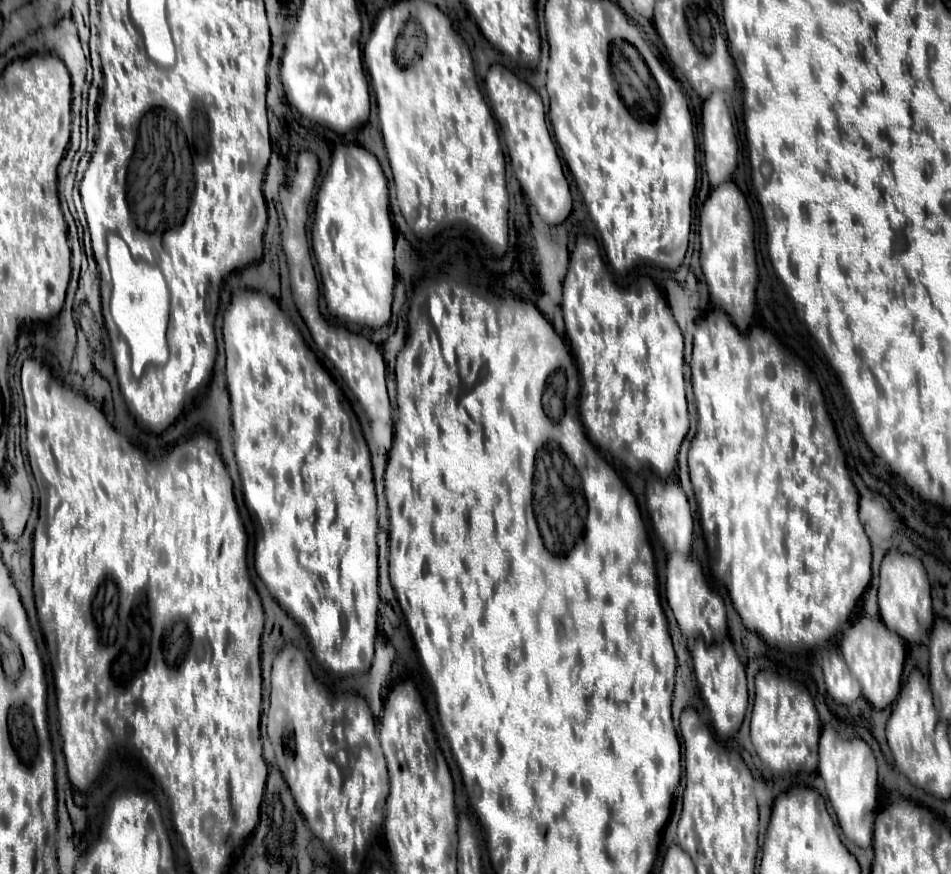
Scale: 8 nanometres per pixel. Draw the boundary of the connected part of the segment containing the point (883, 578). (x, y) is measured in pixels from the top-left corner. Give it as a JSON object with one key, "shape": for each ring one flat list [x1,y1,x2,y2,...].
{"shape":[[890,549,884,555,880,565,878,605,880,605,880,619,888,625,888,629,900,633,900,637,912,643,922,643,926,639,934,621,934,613,932,613,928,575,918,557,898,549]]}

